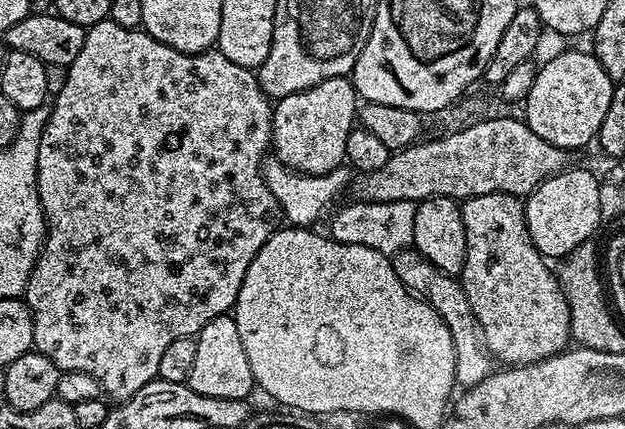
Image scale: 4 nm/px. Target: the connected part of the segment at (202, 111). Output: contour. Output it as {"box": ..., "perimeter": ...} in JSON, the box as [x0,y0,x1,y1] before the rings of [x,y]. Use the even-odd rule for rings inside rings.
{"box":[25,20,280,404],"perimeter":[[[110,20],[87,27],[85,45],[67,70],[65,88],[50,103],[37,148],[37,192],[43,218],[47,221],[47,235],[43,237],[43,249],[27,281],[25,301],[33,316],[34,349],[49,356],[60,372],[89,372],[89,376],[99,379],[100,391],[118,404],[128,402],[145,384],[158,379],[157,364],[173,340],[195,338],[209,320],[234,307],[241,292],[241,280],[245,280],[253,256],[257,256],[265,240],[280,229],[279,204],[262,178],[262,160],[271,146],[273,102],[261,88],[255,70],[233,64],[218,48],[199,54],[177,52],[177,48],[161,44],[161,40],[149,36],[142,28],[121,28],[121,24]]]}

